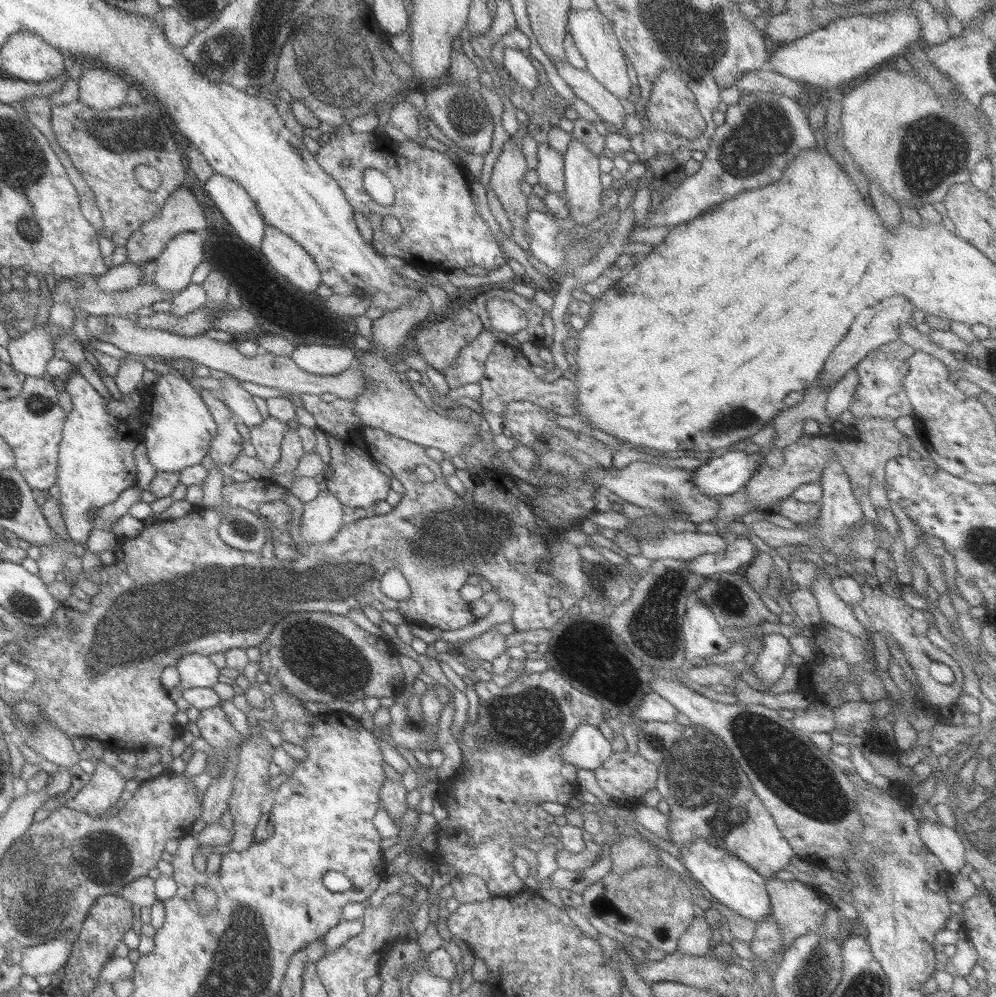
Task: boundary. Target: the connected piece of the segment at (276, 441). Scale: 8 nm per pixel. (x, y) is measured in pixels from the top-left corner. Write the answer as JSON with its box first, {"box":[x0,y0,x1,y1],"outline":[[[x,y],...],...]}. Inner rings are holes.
{"box":[250,418,291,467],"outline":[[[266,418],[261,424],[250,428],[250,442],[256,450],[256,457],[266,465],[274,467],[280,459],[281,442],[291,424],[285,424],[276,418]]]}

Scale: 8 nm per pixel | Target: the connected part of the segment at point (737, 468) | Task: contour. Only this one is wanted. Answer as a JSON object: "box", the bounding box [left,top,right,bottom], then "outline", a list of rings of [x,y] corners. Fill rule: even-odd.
{"box":[692,450,764,497],"outline":[[[726,450],[708,459],[692,471],[692,482],[704,496],[725,497],[748,483],[764,464],[764,454],[746,454],[741,450]]]}

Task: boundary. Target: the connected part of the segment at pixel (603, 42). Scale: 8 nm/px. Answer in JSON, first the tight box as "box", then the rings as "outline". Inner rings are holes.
{"box":[566,9,636,98],"outline":[[[570,9],[568,13],[568,23],[566,23],[567,34],[572,36],[578,52],[583,56],[586,62],[586,71],[601,85],[612,93],[614,96],[627,98],[631,93],[636,92],[632,87],[627,74],[627,64],[625,55],[618,44],[618,39],[612,31],[612,23],[607,16],[599,9]]]}

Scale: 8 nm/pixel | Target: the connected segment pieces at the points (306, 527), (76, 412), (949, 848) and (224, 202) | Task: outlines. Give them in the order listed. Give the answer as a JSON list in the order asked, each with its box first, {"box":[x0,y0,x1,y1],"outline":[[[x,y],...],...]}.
[{"box":[300,491,343,545],"outline":[[[320,491],[316,498],[303,503],[300,535],[304,542],[320,545],[332,540],[343,527],[343,504],[330,491]]]},{"box":[56,370,138,543],"outline":[[[78,370],[74,371],[68,376],[66,383],[66,392],[68,392],[68,394],[70,394],[71,396],[72,411],[66,416],[65,424],[63,425],[62,438],[60,440],[58,450],[58,470],[56,476],[57,485],[58,488],[60,488],[60,504],[62,504],[61,514],[62,518],[64,518],[65,520],[68,536],[73,540],[73,542],[87,543],[90,531],[94,527],[93,520],[91,520],[90,516],[88,516],[91,510],[94,510],[94,508],[102,508],[103,506],[114,502],[114,500],[116,500],[116,497],[118,497],[118,495],[120,495],[122,491],[126,491],[130,487],[136,487],[138,484],[138,471],[133,453],[134,449],[137,446],[136,441],[134,441],[136,432],[132,432],[122,419],[115,418],[107,412],[105,405],[108,403],[108,400],[105,400],[105,398],[101,396],[97,390],[95,390],[95,388],[88,382],[88,380],[86,380],[84,376],[82,376],[80,372],[78,372]]]},{"box":[918,818,966,878],"outline":[[[926,818],[924,819],[925,821],[919,822],[918,837],[924,846],[938,857],[944,870],[953,878],[966,864],[966,850],[961,839],[954,829],[943,824],[933,824]]]},{"box":[205,173,266,248],"outline":[[[214,173],[205,184],[205,194],[210,195],[216,208],[230,222],[234,232],[250,246],[260,248],[266,225],[254,203],[240,184],[226,176]]]}]

